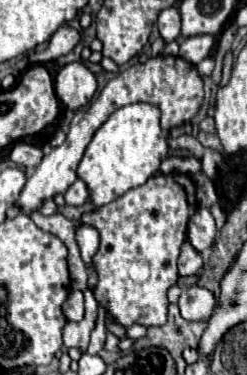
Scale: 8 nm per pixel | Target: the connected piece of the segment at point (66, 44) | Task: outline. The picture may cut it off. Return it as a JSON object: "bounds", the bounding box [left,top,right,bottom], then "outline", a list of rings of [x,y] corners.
{"bounds":[28,26,79,64],"outline":[[[61,26],[53,36],[51,36],[51,42],[47,46],[47,50],[43,52],[33,52],[28,55],[29,62],[31,64],[37,64],[37,62],[49,62],[49,60],[55,60],[59,56],[65,56],[69,54],[77,42],[79,42],[79,32],[71,26]]]}

